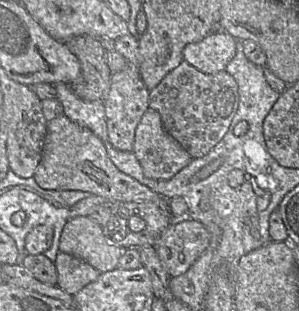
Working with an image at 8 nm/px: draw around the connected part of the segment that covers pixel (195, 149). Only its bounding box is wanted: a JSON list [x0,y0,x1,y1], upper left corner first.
[149,60,238,158]

